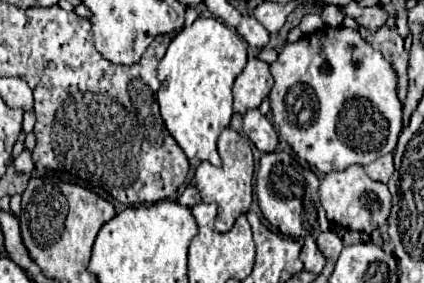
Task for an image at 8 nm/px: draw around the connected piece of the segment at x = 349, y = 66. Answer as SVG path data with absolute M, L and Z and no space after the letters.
M324 27L296 43L284 45L278 61L270 65L274 87L270 91L272 119L292 151L320 173L346 171L350 165L368 165L396 149L402 131L402 103L398 99L398 75L384 55L372 49L356 29Z

